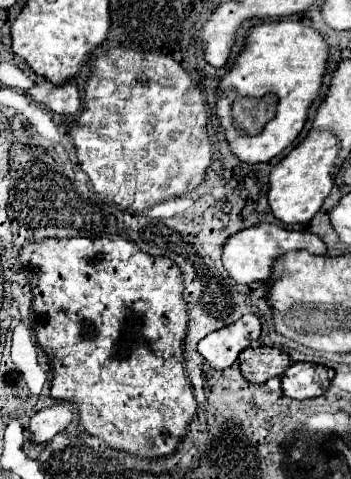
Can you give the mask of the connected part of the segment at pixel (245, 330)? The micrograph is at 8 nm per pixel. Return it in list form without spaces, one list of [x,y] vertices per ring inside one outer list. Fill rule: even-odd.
[[[243,315],[233,325],[227,325],[215,333],[203,337],[197,345],[205,361],[215,369],[231,367],[239,353],[251,347],[261,335],[261,321],[257,315]]]

